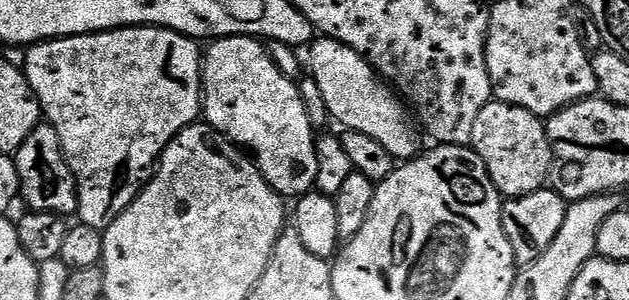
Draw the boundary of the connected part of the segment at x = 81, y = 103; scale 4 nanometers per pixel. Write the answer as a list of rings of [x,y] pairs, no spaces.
[[[137,26],[135,28],[112,28],[108,32],[91,32],[85,36],[64,36],[60,40],[41,40],[24,53],[22,69],[32,93],[40,104],[43,119],[58,134],[60,145],[72,177],[76,180],[76,207],[79,223],[101,230],[109,228],[136,200],[141,188],[148,183],[164,148],[184,128],[197,123],[202,116],[202,48],[193,37],[183,36],[169,28]]]

